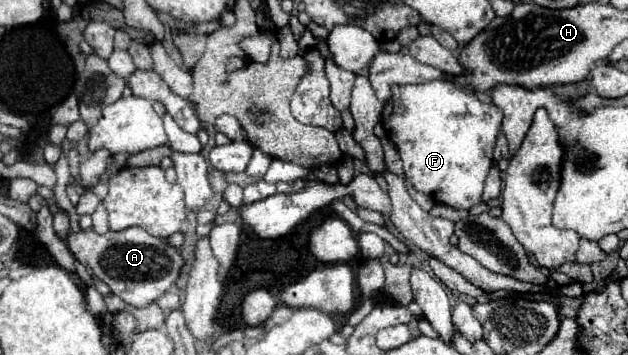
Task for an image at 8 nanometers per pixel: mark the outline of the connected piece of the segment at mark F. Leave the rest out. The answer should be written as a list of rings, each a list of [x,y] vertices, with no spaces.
[[[443,79],[417,85],[393,85],[391,93],[383,127],[397,145],[411,185],[435,203],[455,209],[471,209],[481,203],[503,111],[491,103],[481,103],[475,95],[467,95],[467,91]]]

